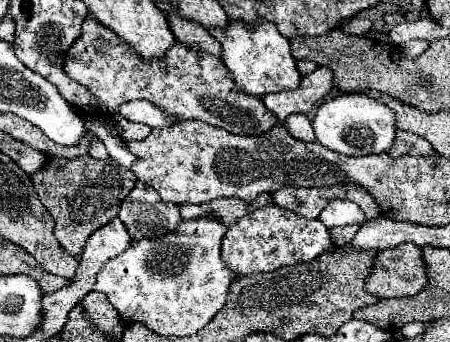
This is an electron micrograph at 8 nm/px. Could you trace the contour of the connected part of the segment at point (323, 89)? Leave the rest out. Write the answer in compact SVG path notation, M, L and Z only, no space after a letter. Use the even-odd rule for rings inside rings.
M318 67L314 73L302 77L296 91L280 91L264 95L264 105L284 121L292 113L308 113L316 101L328 95L332 89L332 71L328 67Z

